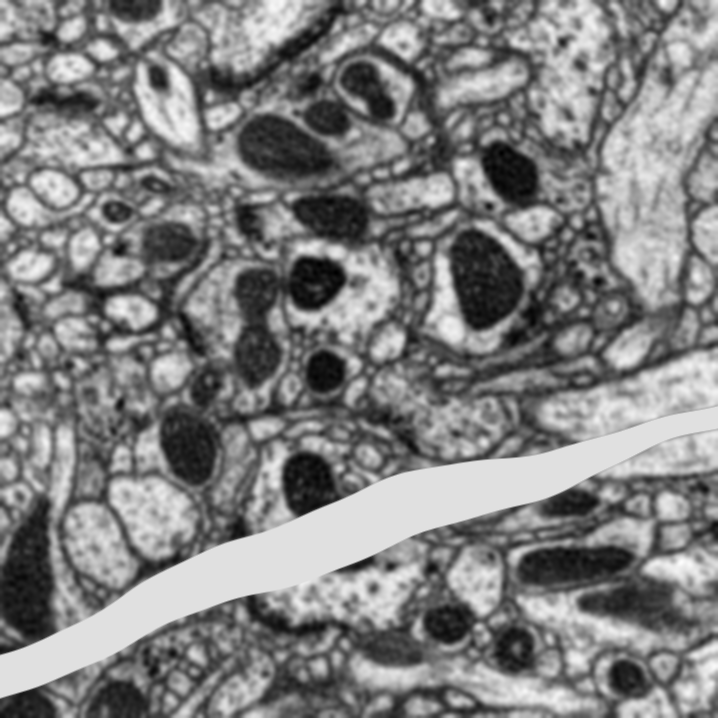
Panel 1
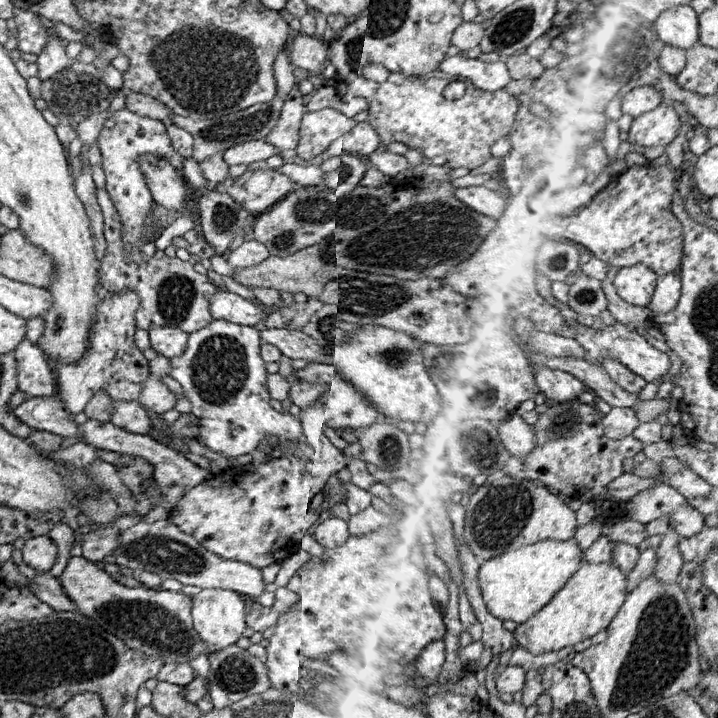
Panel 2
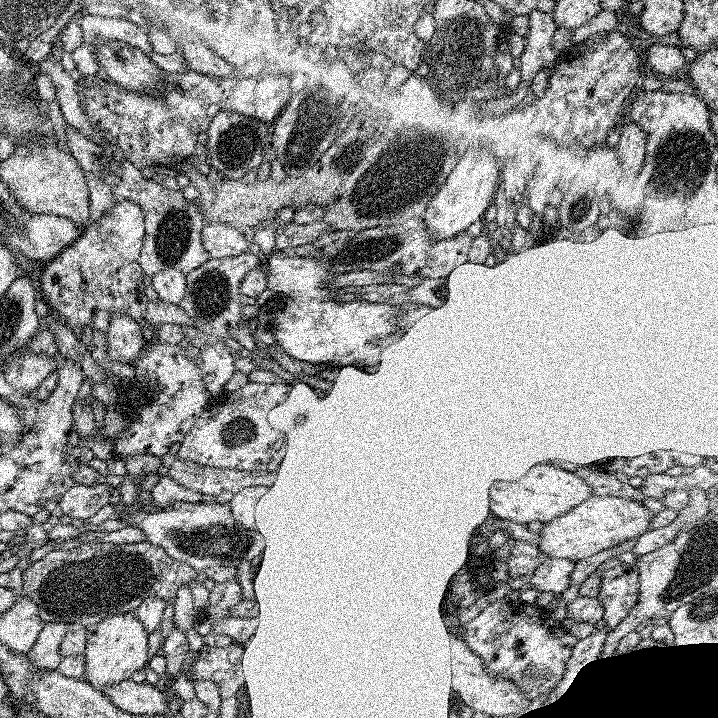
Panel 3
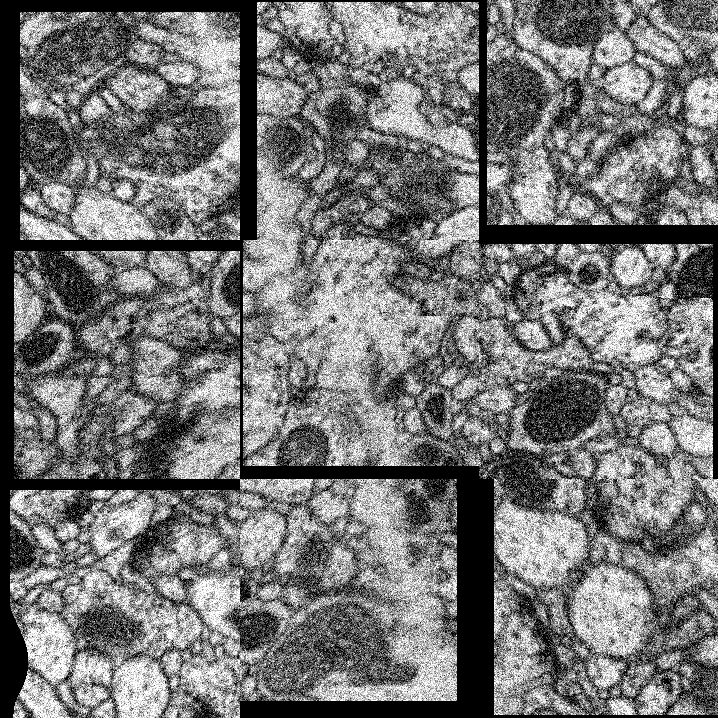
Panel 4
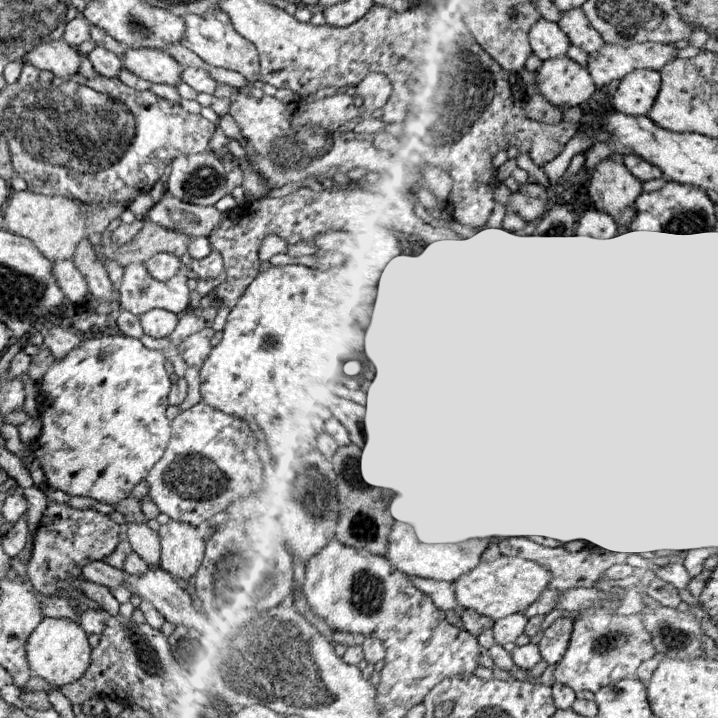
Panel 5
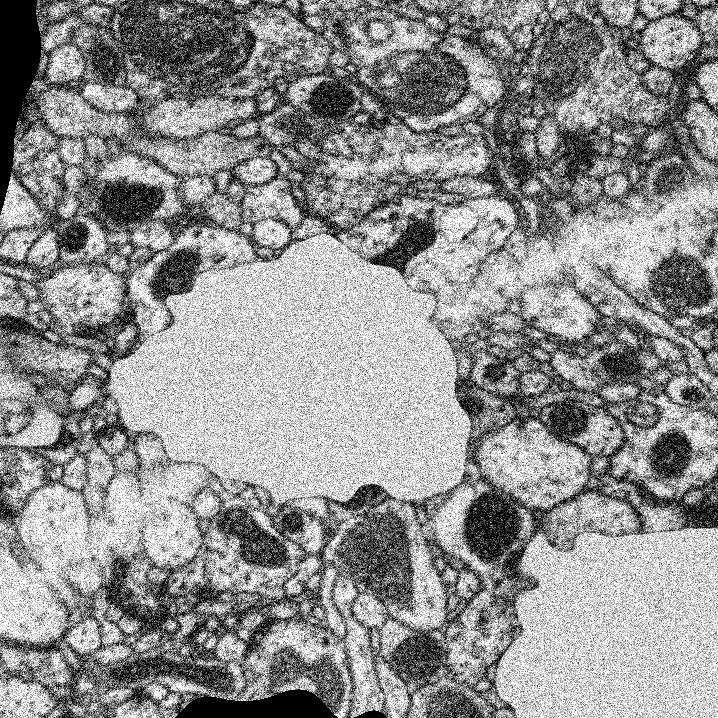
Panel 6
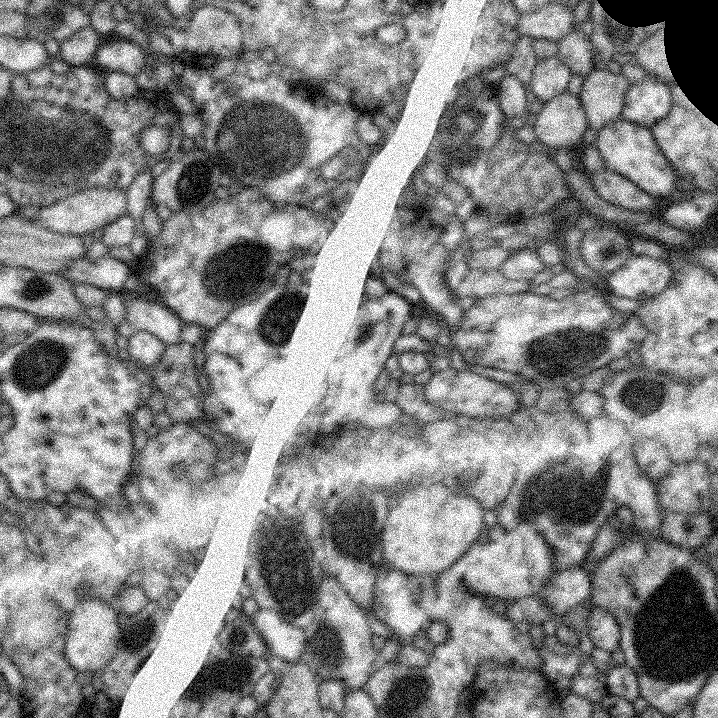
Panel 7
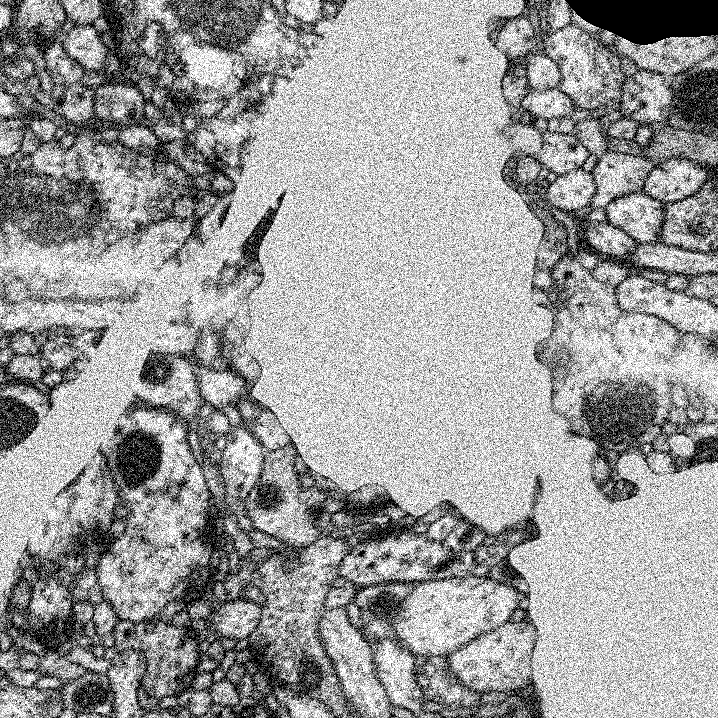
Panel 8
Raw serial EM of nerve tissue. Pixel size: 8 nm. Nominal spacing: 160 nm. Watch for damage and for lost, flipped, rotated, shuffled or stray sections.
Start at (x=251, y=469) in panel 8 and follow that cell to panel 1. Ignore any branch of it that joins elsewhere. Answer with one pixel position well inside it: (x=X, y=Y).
(x=538, y=222)

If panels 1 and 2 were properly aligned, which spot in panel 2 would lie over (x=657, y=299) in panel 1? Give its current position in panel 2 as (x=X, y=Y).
(x=62, y=398)

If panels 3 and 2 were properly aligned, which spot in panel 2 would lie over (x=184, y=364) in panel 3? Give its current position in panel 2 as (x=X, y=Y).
(x=186, y=428)

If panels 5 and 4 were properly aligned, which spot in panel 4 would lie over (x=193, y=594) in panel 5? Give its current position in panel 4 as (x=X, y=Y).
(x=262, y=569)

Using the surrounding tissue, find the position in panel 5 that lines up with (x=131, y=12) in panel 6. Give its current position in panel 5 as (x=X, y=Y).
(x=0, y=95)

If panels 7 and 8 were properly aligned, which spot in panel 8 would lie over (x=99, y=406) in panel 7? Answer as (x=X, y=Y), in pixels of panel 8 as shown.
(x=192, y=515)

